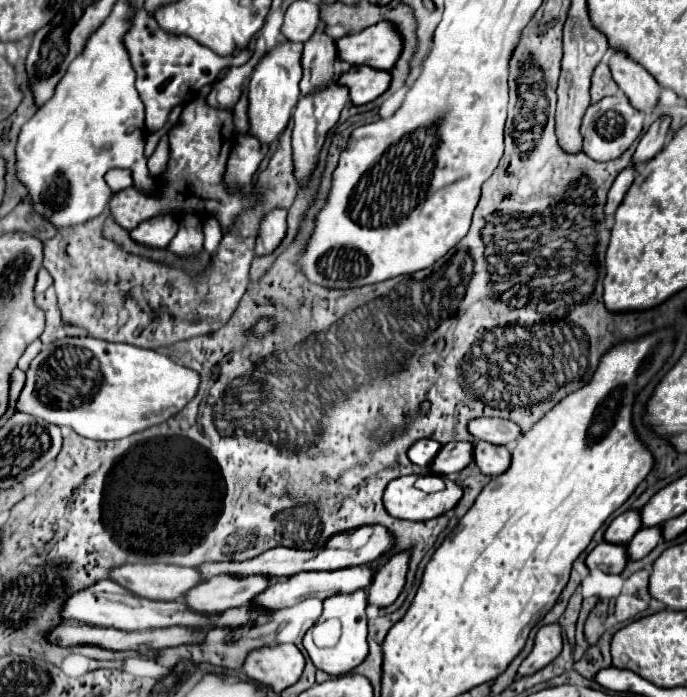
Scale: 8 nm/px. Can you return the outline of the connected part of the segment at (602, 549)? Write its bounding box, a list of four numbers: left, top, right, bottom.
[586,544,628,574]

